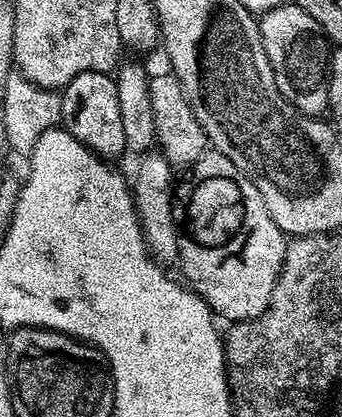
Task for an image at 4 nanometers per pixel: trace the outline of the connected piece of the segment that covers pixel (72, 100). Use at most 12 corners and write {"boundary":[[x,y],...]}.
{"boundary":[[105,72],[62,89],[63,118],[100,158],[124,155],[117,86]]}

